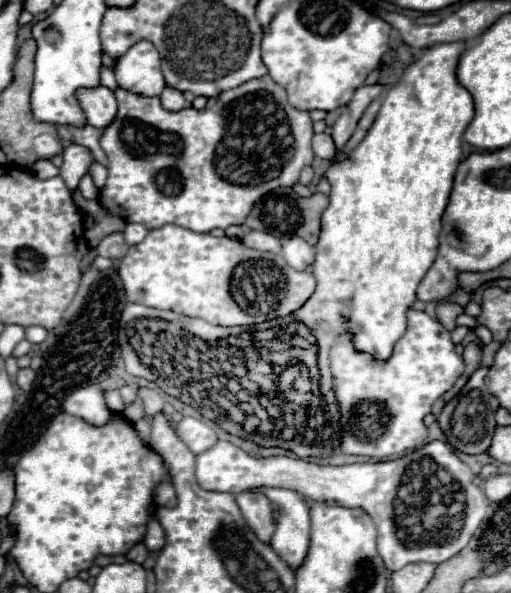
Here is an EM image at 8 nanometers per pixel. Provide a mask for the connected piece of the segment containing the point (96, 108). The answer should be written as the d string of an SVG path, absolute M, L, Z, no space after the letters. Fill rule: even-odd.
M97 87L97 91L85 91L81 95L81 107L85 107L85 117L89 125L97 129L107 129L117 115L117 99L107 87Z

